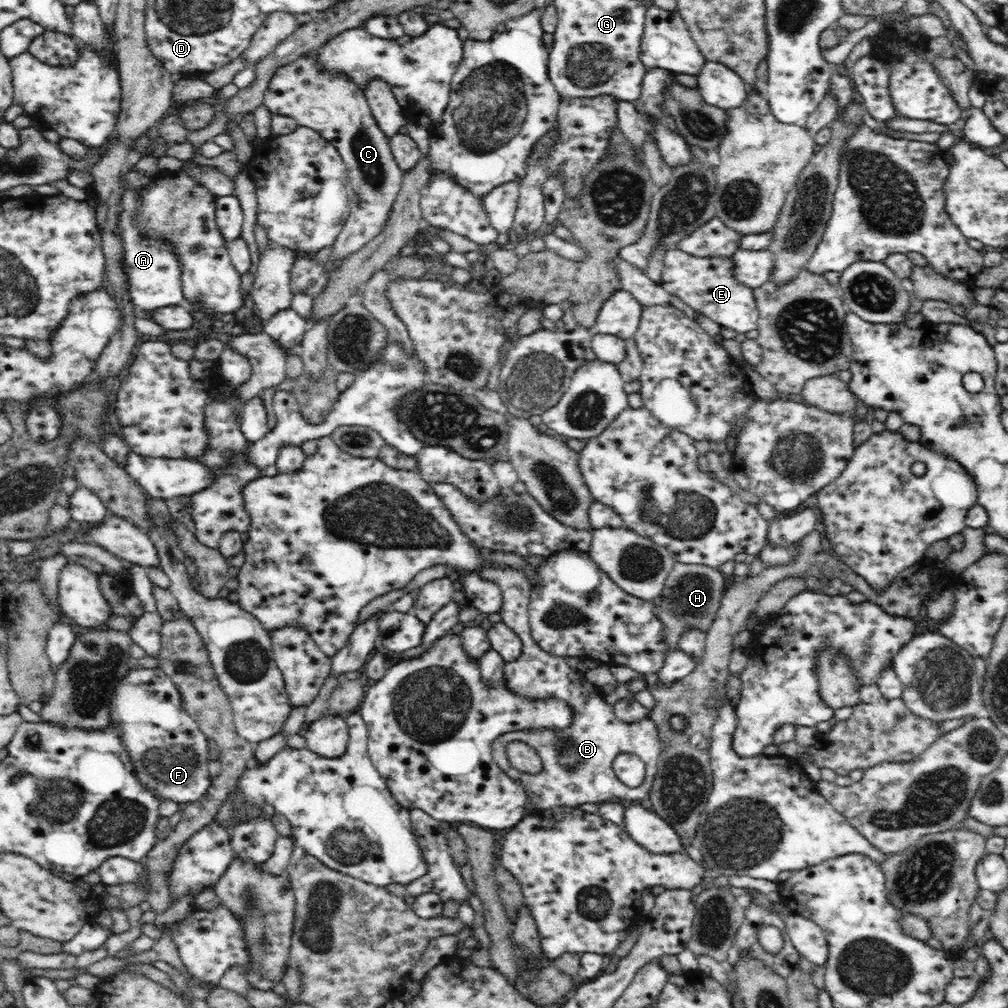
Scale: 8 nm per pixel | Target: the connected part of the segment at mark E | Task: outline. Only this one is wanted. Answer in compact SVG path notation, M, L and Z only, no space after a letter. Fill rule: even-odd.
M682 249L667 250L660 285L668 294L678 296L696 313L704 314L721 327L742 334L757 328L759 312L754 289L736 279L731 258L696 257Z

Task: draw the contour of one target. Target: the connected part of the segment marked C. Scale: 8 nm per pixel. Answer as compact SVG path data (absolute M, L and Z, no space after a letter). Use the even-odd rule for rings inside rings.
M316 50L310 54L304 53L290 64L278 68L269 82L267 91L264 92L263 105L272 115L290 116L297 121L299 126L316 130L316 133L338 150L344 160L356 199L352 201L350 216L346 219L340 235L334 242L332 258L347 258L348 254L354 254L356 250L360 251L360 248L381 234L401 189L405 174L404 170L400 169L399 162L395 160L395 154L392 153L391 138L388 138L387 134L376 124L375 118L372 117L366 90L362 89L358 81L354 81L352 77L339 72L321 70L321 66L315 60L316 55Z

